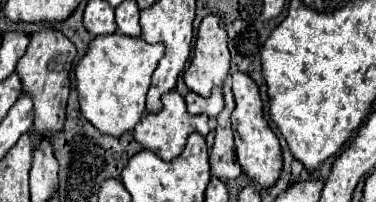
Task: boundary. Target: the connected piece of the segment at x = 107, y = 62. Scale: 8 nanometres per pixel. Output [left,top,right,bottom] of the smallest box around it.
[75,34,165,136]

